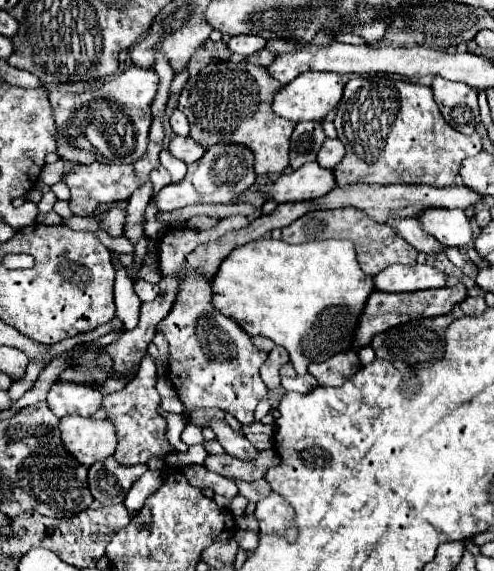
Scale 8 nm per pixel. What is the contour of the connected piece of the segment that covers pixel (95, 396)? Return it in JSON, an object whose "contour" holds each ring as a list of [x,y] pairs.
{"contour":[[[54,383],[46,397],[48,407],[56,417],[66,415],[94,415],[102,407],[102,393],[98,389],[76,383]]]}

